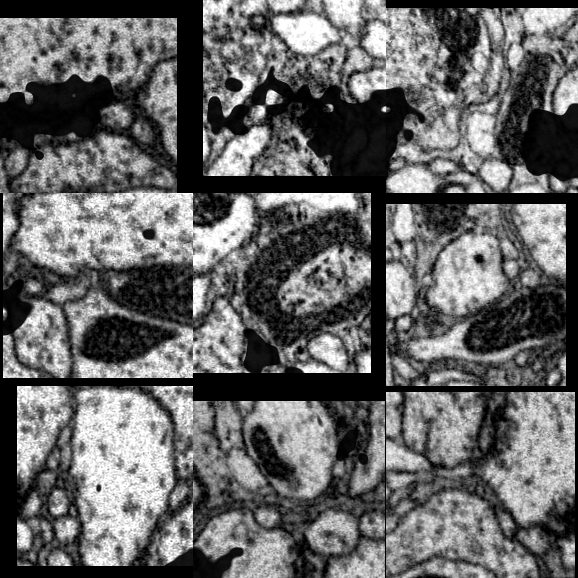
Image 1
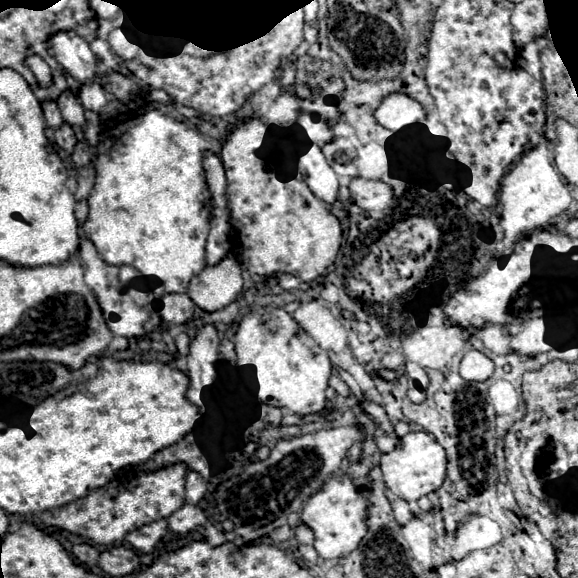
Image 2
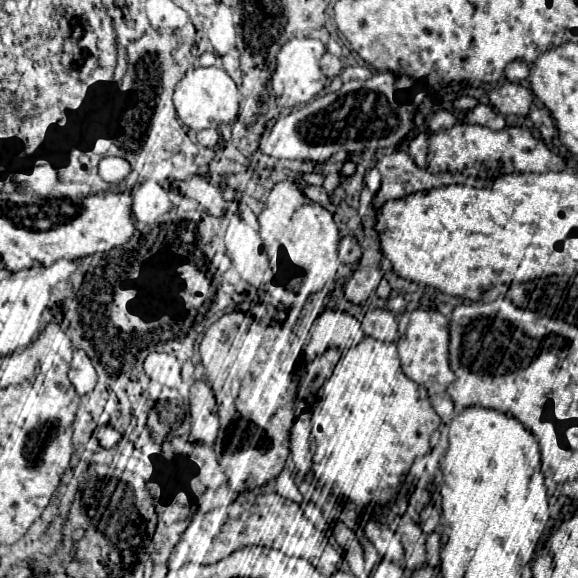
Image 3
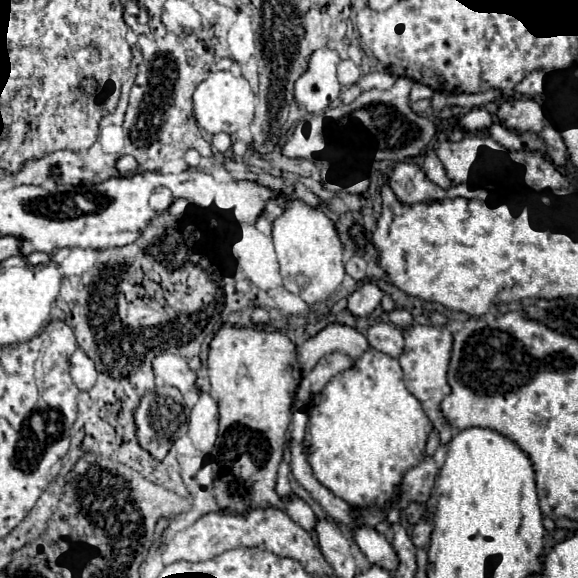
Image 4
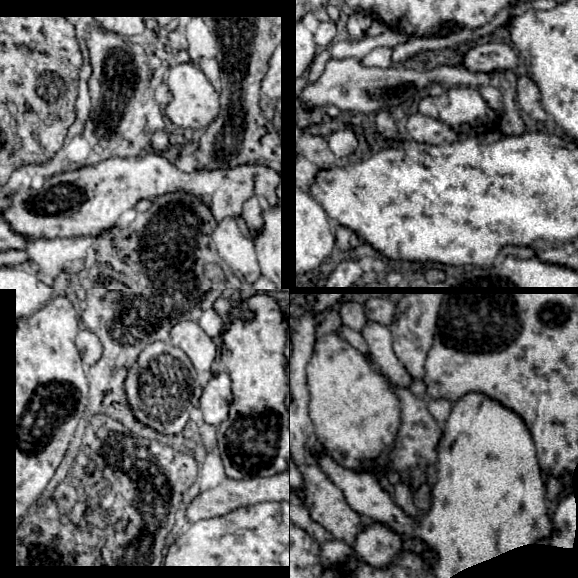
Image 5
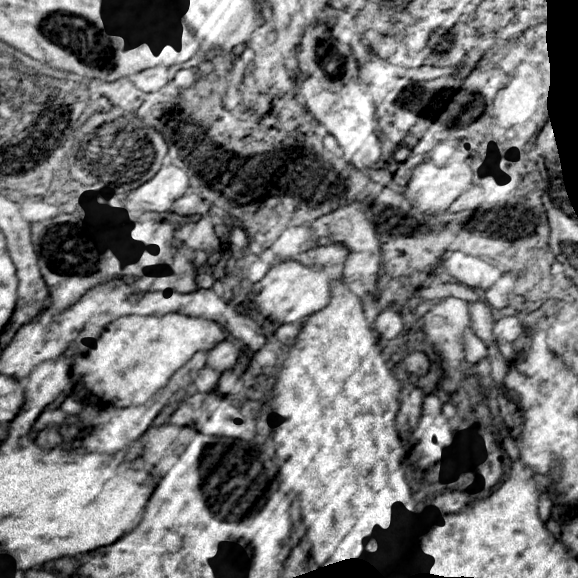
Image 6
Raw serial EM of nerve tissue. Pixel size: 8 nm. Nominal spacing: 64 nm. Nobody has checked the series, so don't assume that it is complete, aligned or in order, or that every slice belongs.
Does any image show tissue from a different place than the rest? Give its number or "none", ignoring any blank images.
none

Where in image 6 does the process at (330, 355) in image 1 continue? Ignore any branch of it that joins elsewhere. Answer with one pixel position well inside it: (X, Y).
(156, 196)

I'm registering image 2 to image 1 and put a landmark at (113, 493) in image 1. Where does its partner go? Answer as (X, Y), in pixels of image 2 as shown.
(19, 167)

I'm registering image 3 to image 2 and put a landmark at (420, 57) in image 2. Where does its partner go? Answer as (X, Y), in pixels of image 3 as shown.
(66, 480)

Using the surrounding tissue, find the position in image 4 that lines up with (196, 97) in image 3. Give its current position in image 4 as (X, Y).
(211, 97)

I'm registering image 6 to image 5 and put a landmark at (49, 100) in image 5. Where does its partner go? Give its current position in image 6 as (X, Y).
(427, 39)

